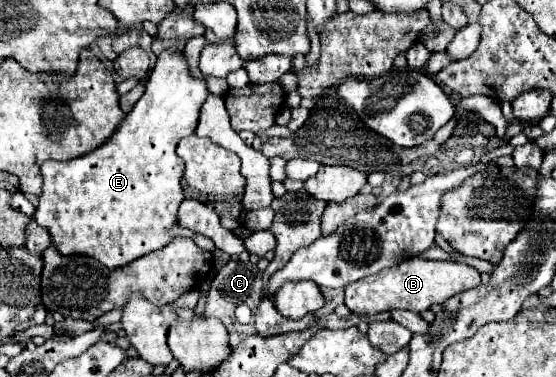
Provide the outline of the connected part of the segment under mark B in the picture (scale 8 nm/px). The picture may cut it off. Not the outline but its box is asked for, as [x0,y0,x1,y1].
[345,258,481,314]

